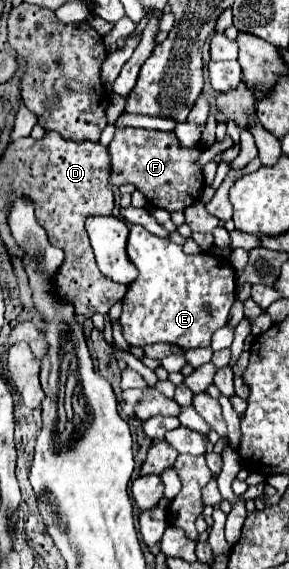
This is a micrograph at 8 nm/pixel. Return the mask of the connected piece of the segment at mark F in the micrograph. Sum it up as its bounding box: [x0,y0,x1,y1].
[108,127,204,211]

